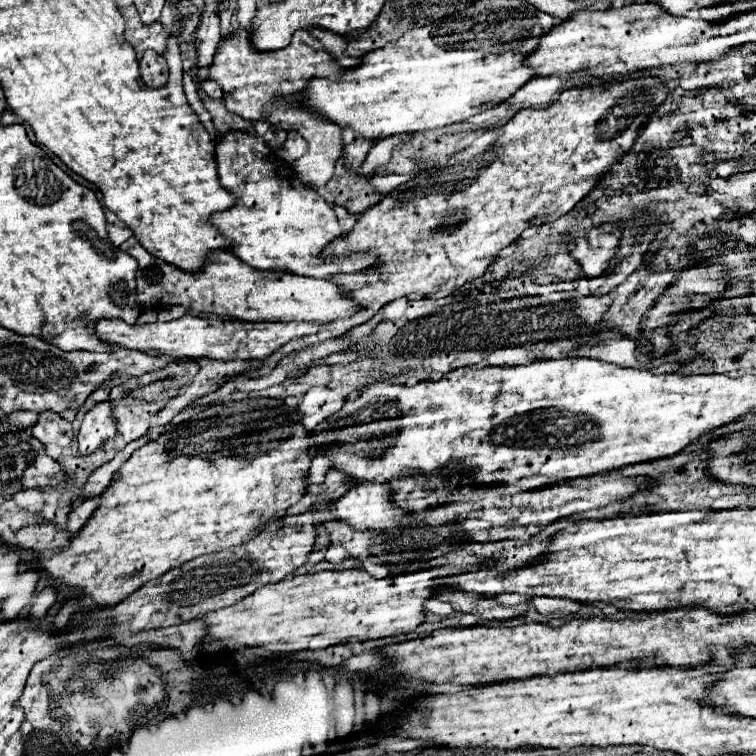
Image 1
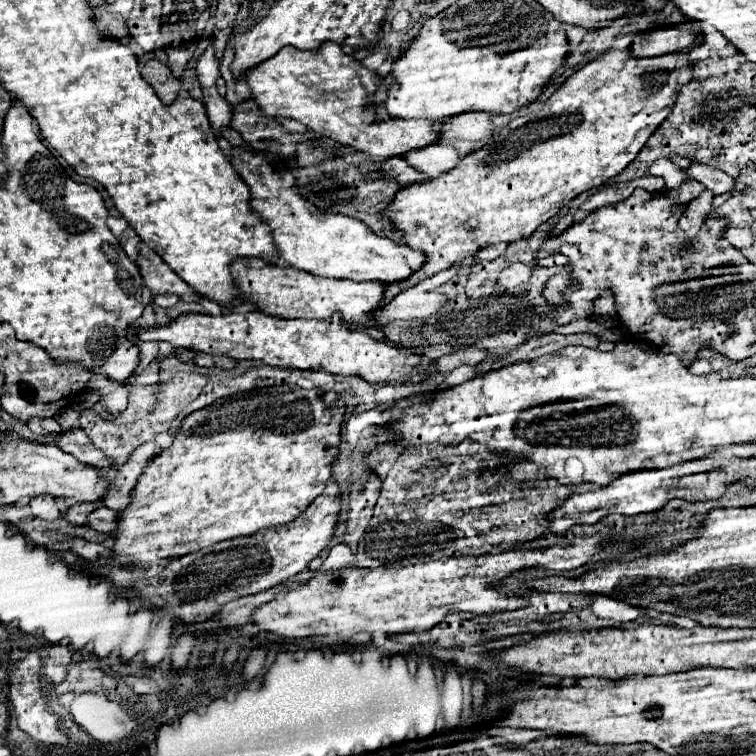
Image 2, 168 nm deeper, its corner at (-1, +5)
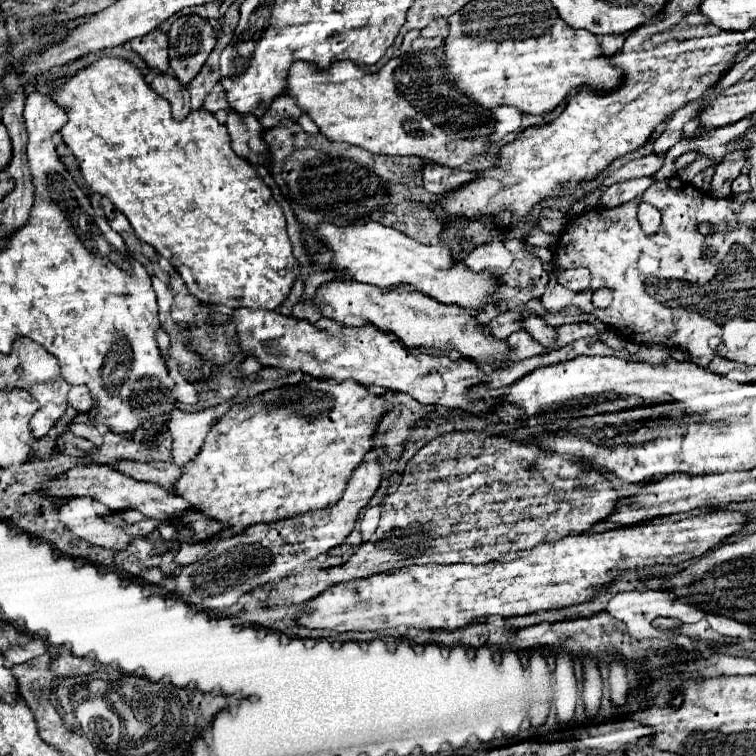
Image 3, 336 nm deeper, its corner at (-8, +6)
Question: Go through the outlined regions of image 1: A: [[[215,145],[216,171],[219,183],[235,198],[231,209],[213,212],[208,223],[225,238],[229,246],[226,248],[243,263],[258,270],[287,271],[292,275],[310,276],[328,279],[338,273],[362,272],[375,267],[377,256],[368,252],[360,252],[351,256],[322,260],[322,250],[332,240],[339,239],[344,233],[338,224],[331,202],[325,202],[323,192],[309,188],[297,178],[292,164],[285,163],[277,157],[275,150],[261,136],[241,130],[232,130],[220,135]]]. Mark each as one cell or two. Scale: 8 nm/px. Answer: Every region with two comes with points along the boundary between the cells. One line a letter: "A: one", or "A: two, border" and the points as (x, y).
A: one

